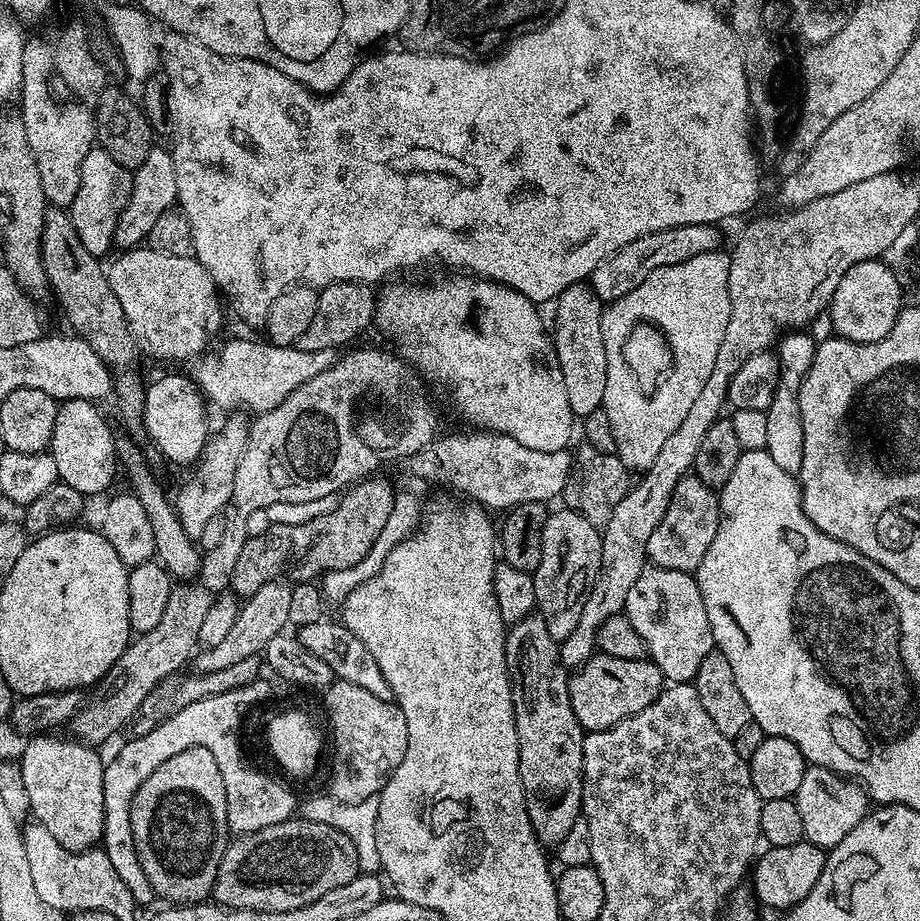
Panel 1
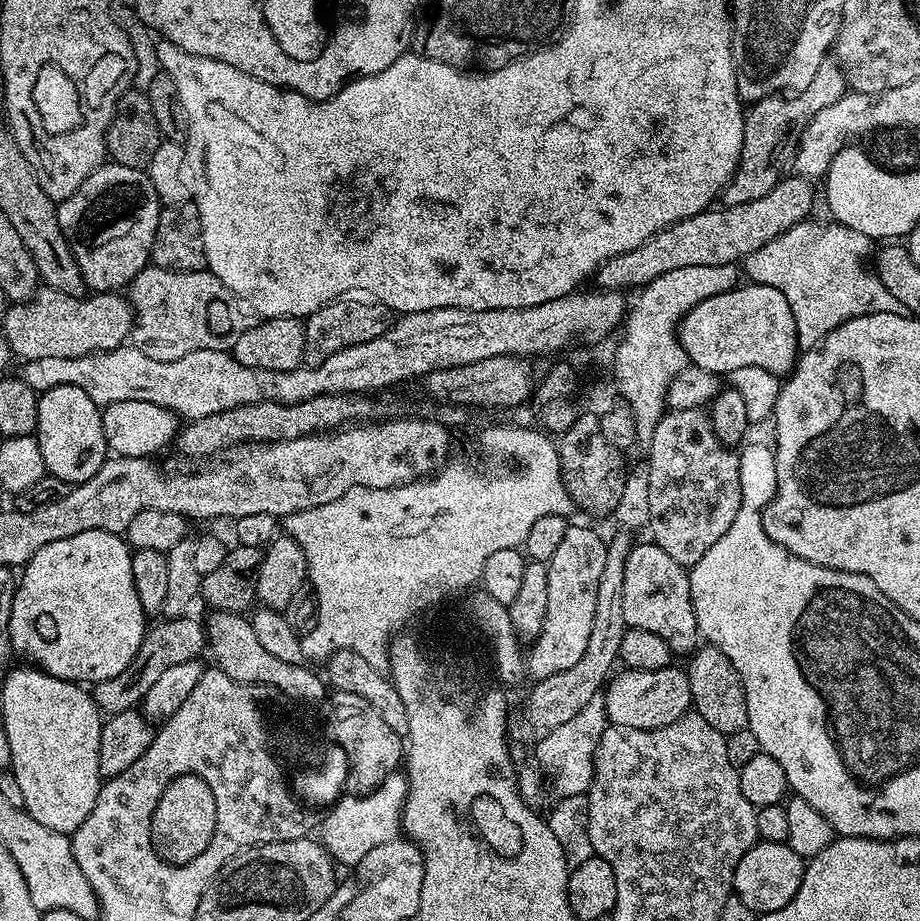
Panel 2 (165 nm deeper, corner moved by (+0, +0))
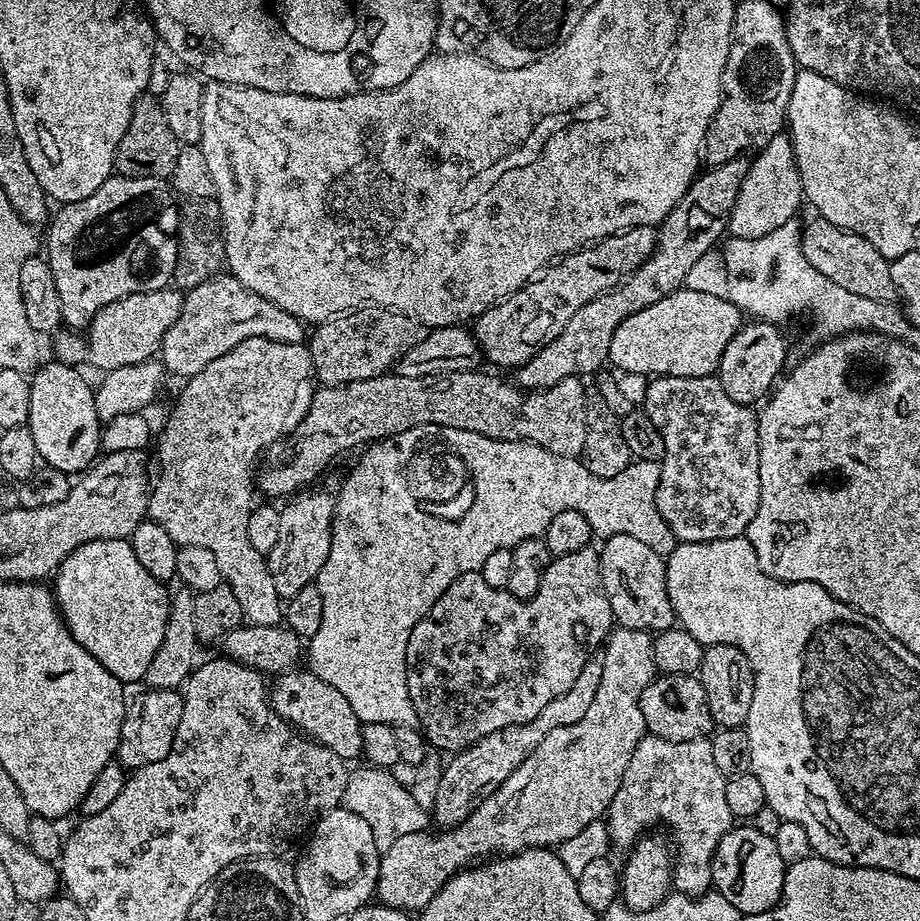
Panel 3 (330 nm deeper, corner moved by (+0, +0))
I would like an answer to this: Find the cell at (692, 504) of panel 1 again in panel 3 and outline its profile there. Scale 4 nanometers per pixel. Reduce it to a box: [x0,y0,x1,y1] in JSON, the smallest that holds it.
[642,375,760,544]

